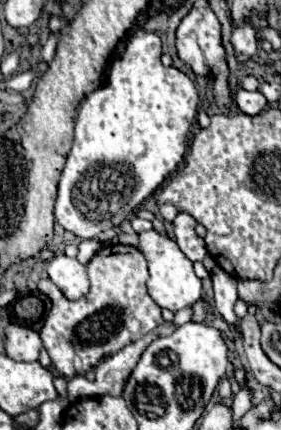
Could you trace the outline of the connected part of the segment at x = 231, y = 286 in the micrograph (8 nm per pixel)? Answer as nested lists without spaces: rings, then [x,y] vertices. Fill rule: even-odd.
[[[215,265],[215,269],[211,271],[211,281],[213,281],[213,289],[215,289],[215,309],[223,315],[223,319],[235,327],[235,333],[241,339],[239,333],[239,319],[233,313],[233,305],[239,299],[237,297],[237,281],[225,273],[219,265]]]

